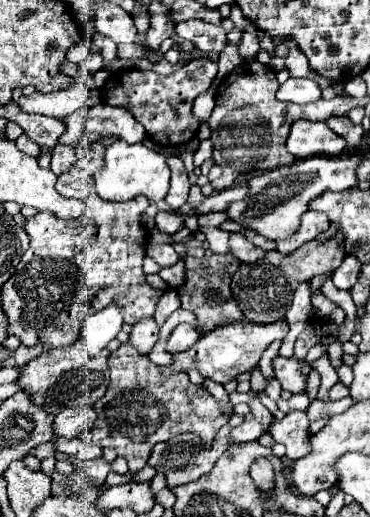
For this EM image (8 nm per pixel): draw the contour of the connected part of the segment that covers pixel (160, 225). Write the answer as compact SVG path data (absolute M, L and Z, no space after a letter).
M159 211L155 217L155 227L163 233L173 235L185 227L185 221L187 217L181 215L179 211Z

